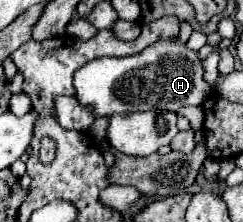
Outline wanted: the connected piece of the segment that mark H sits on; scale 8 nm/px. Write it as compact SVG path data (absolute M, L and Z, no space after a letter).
M178 38L158 40L142 52L126 58L96 58L74 74L76 100L92 108L96 118L130 110L170 110L182 106L202 106L210 98L210 84L204 80L202 60L196 50L186 48Z

